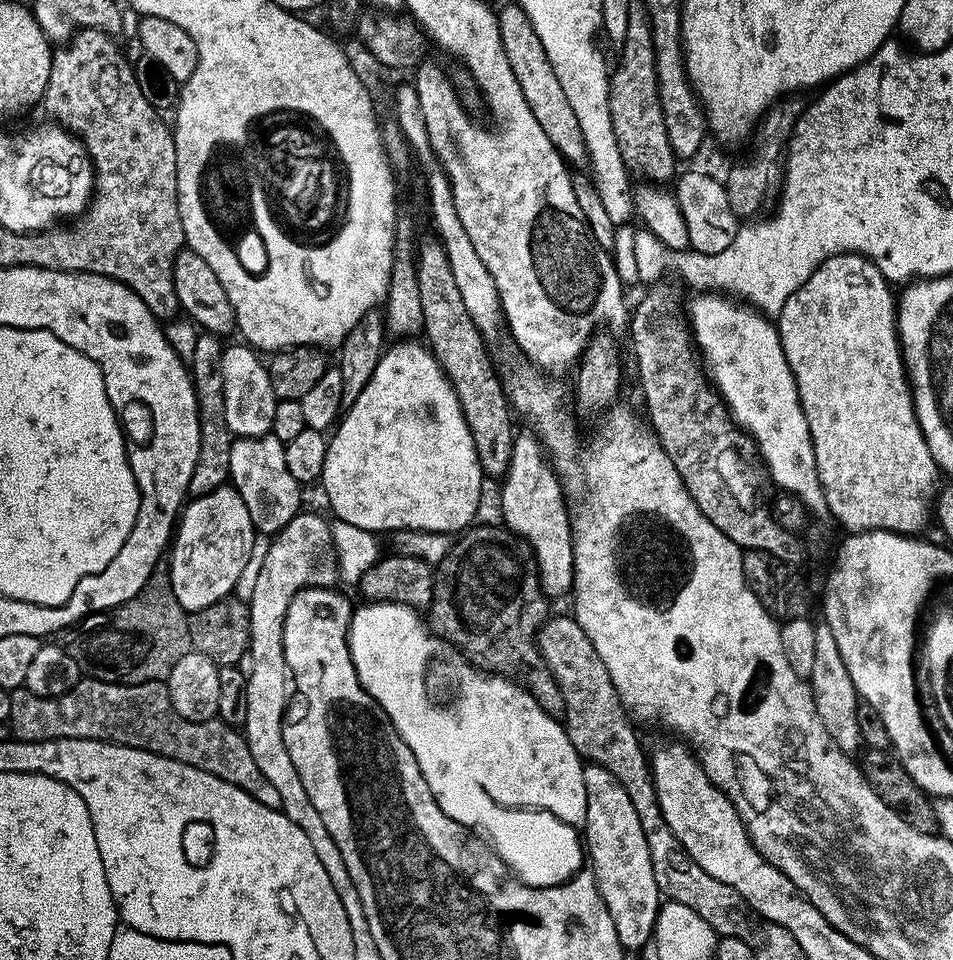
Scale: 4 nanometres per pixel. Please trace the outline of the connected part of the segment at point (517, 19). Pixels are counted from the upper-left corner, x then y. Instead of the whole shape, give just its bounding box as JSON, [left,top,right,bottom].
[498,2,590,169]

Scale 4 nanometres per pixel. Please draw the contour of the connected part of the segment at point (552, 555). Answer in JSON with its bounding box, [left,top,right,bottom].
[500,435,576,598]

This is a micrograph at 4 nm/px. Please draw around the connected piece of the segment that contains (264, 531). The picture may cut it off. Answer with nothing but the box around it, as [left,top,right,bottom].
[230,435,304,538]

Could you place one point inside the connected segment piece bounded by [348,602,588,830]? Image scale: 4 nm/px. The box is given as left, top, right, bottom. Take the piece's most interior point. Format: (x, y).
(458, 721)

